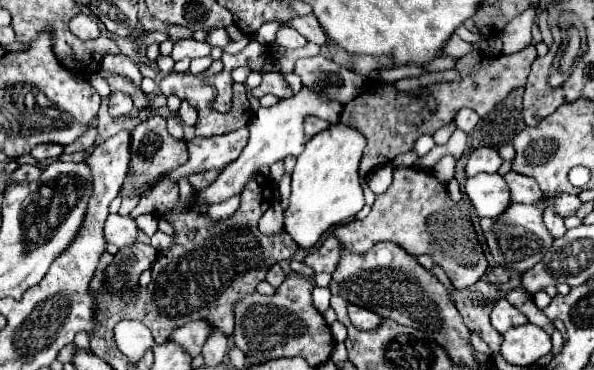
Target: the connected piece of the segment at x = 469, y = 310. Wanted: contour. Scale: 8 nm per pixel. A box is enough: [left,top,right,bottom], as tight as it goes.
[451,282,505,352]

